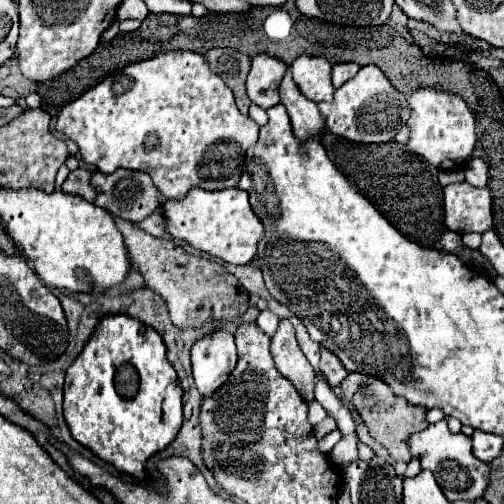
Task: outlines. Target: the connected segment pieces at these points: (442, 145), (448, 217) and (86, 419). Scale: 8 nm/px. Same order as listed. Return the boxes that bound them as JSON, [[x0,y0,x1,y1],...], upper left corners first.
[[405,87,477,171],[445,181,493,235],[63,317,183,481]]

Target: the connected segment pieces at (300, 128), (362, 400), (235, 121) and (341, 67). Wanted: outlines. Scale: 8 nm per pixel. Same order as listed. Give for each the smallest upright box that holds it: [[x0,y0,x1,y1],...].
[[279,67,325,139],[341,373,429,463],[57,51,259,199],[331,63,359,87]]

